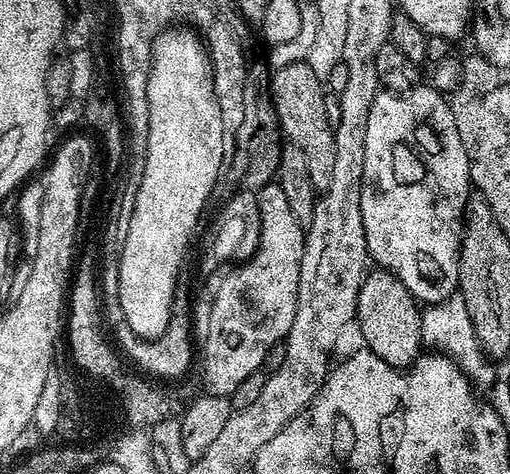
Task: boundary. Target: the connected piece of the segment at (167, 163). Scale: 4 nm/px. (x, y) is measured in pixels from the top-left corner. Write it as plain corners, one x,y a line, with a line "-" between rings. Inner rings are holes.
174,27
162,31
153,46
153,59
150,65
150,104
148,105
148,145
146,146
146,160
144,161
144,173
140,181
139,191
136,193
136,205
132,213
132,221
128,225
128,237
123,245
120,256
117,258
116,274
118,273
118,307
123,311
125,326
132,325
139,333
153,325
159,330
164,325
164,315
170,312
170,292
172,290
172,273
178,268
179,254
181,251
191,250
190,238
194,233
190,227
194,227
201,217
201,211
205,209
209,195
213,193
218,181
216,173
219,172
219,160
221,159
221,117
220,109
216,105
216,89
214,88
214,67
210,62
210,52
205,42
198,43
197,34
189,35
188,32

